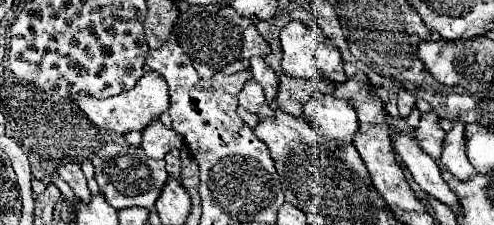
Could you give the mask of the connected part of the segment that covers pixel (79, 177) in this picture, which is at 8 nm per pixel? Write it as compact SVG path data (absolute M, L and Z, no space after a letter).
M65 162L57 168L57 174L71 186L71 190L75 192L75 196L83 202L83 204L89 204L91 200L91 194L87 190L87 180L79 168L79 164L71 164L71 162Z

